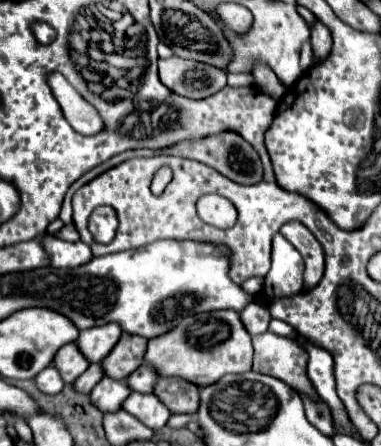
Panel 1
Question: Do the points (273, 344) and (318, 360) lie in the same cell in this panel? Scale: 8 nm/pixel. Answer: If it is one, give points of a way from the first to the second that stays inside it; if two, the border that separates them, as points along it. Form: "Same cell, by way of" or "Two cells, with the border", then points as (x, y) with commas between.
Two cells, with the border (303, 344), (309, 356), (307, 366), (309, 380), (313, 383), (313, 388), (316, 388), (316, 391), (318, 392), (318, 395), (323, 399), (323, 402)

